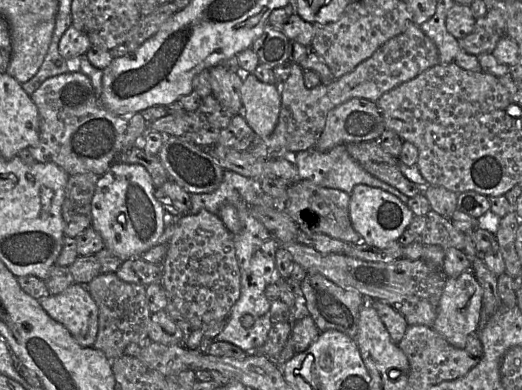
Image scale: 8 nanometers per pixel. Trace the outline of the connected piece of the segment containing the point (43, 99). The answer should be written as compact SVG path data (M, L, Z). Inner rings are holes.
M67 72L45 80L31 95L40 117L39 141L28 148L37 163L54 163L69 175L104 174L123 151L136 146L146 129L140 113L118 115L111 112L94 91L91 80L82 72Z

